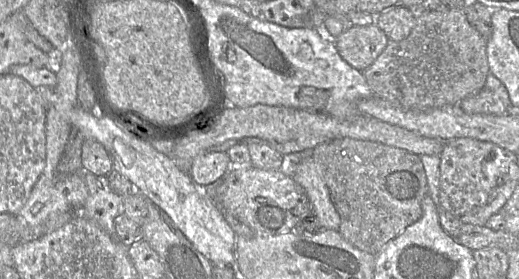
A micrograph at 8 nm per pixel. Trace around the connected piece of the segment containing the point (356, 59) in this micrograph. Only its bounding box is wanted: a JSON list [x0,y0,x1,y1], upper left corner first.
[335,22,388,72]

